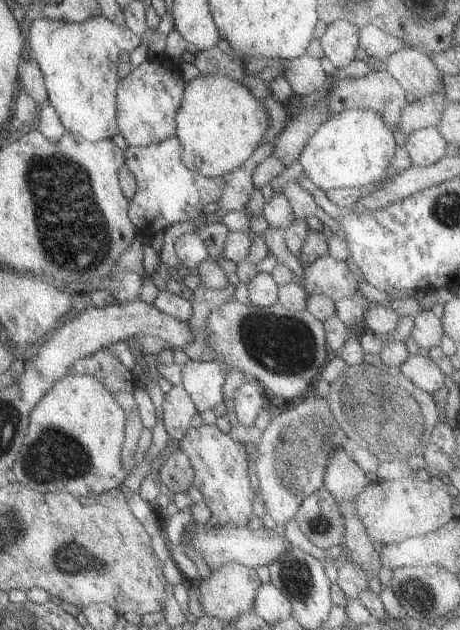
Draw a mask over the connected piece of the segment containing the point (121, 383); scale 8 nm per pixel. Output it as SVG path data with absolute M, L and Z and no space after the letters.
M102 348L74 361L68 374L84 374L95 377L111 394L134 391L135 375L124 368L113 355L111 348Z

